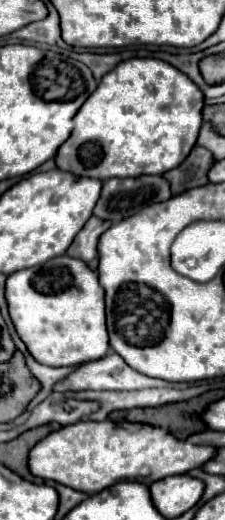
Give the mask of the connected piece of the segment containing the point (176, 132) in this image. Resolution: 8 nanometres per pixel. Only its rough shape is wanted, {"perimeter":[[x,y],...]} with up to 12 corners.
{"perimeter":[[130,58],[74,116],[56,168],[162,176],[196,144],[204,96]]}

